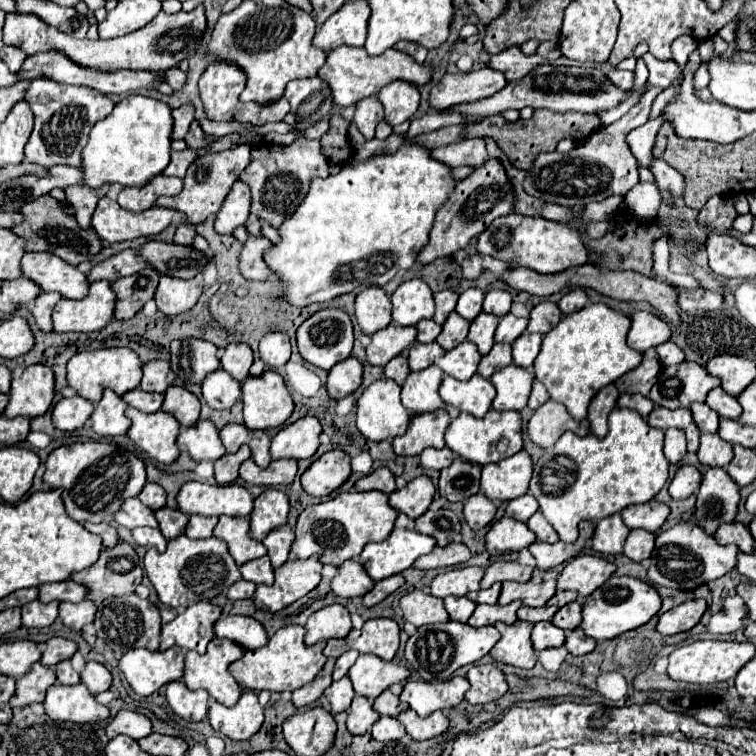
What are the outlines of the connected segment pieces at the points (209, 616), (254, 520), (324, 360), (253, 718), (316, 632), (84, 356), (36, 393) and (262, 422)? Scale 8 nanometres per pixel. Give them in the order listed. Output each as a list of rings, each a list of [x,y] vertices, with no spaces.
[[[208,601],[194,603],[178,613],[178,617],[162,625],[160,651],[166,651],[174,645],[182,649],[192,649],[198,653],[206,651],[206,645],[214,637],[212,625],[220,617],[220,607]]]
[[[266,489],[254,499],[248,535],[256,541],[262,541],[274,527],[284,525],[286,517],[288,517],[288,495],[280,489]]]
[[[322,309],[318,313],[314,313],[312,317],[308,317],[296,331],[296,341],[298,341],[298,351],[304,357],[304,361],[322,367],[322,369],[332,369],[336,363],[344,361],[350,351],[352,351],[352,343],[354,343],[354,335],[352,335],[352,323],[348,313],[344,313],[342,309]]]
[[[254,691],[242,693],[240,701],[234,707],[226,707],[222,703],[212,701],[208,709],[208,719],[214,731],[242,741],[250,739],[252,735],[258,733],[262,721],[264,721],[264,711],[258,703],[258,697]]]
[[[326,605],[324,609],[310,615],[306,623],[306,643],[314,645],[320,639],[332,639],[332,637],[346,637],[352,629],[350,613],[344,605]]]
[[[112,347],[112,349],[94,349],[94,351],[82,351],[76,353],[68,361],[68,385],[76,389],[76,393],[92,403],[98,403],[102,397],[102,391],[106,387],[114,389],[116,395],[124,395],[126,391],[132,391],[140,385],[142,379],[142,363],[138,355],[128,347]]]
[[[38,363],[24,369],[18,379],[12,379],[8,393],[10,401],[4,409],[6,417],[38,417],[44,415],[54,399],[54,373]]]
[[[264,371],[260,377],[248,377],[242,383],[242,401],[244,425],[248,429],[278,427],[294,409],[284,379],[276,371]]]

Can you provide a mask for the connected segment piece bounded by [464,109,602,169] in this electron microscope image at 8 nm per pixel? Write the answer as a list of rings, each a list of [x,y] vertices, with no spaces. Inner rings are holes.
[[[536,109],[534,117],[530,121],[506,121],[502,115],[492,115],[488,119],[482,119],[478,123],[470,123],[464,131],[466,137],[494,137],[500,149],[510,157],[512,165],[518,169],[530,169],[532,159],[536,159],[540,153],[554,151],[560,139],[570,137],[574,141],[584,141],[590,137],[594,131],[602,127],[600,117],[596,115],[586,115],[586,113],[552,113],[550,109]]]

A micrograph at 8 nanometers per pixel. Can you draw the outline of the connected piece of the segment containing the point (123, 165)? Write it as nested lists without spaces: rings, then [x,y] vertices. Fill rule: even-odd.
[[[144,95],[124,97],[114,111],[100,119],[90,131],[90,141],[82,153],[84,183],[94,189],[104,183],[120,183],[122,187],[148,183],[170,163],[172,125],[172,107],[168,103]]]

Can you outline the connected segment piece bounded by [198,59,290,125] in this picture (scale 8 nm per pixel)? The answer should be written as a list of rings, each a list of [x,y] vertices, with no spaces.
[[[214,59],[206,71],[202,73],[200,81],[200,97],[202,97],[202,103],[204,103],[204,109],[206,109],[206,115],[208,119],[212,121],[240,121],[240,123],[254,123],[254,125],[264,125],[264,123],[276,123],[276,121],[282,121],[284,115],[290,111],[290,105],[286,101],[286,97],[280,97],[278,101],[270,103],[270,105],[256,105],[256,103],[242,103],[238,99],[238,95],[244,91],[244,85],[246,85],[246,73],[232,65],[230,61],[220,61],[220,59]]]

